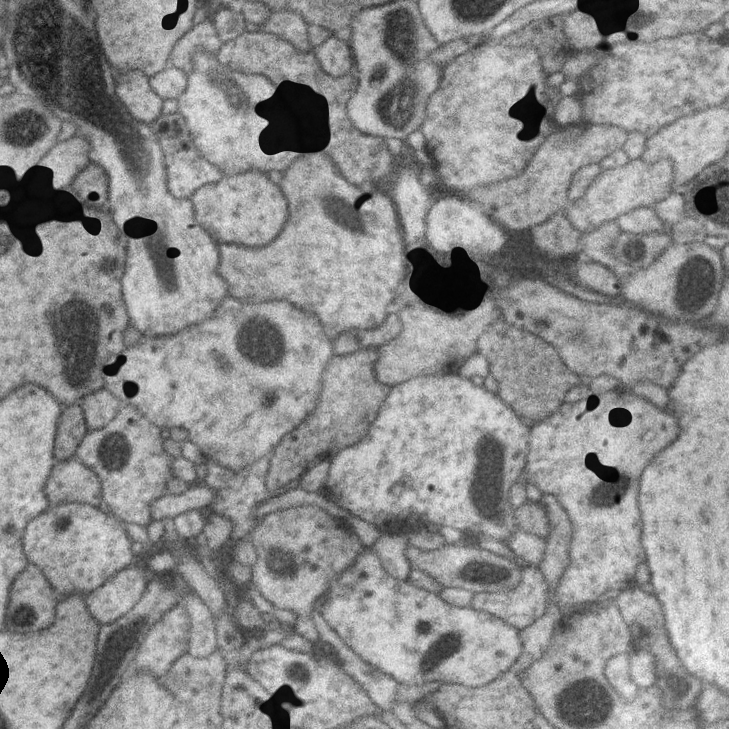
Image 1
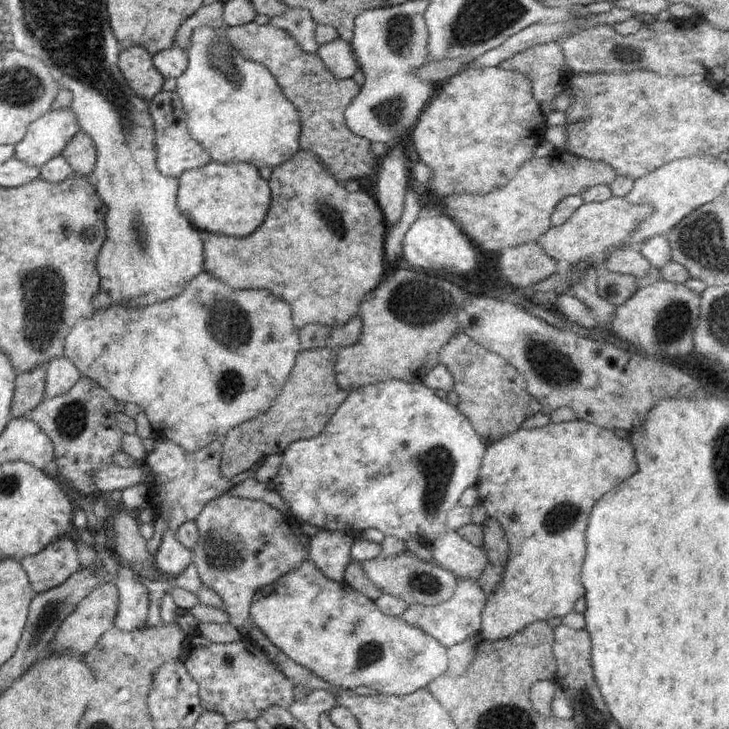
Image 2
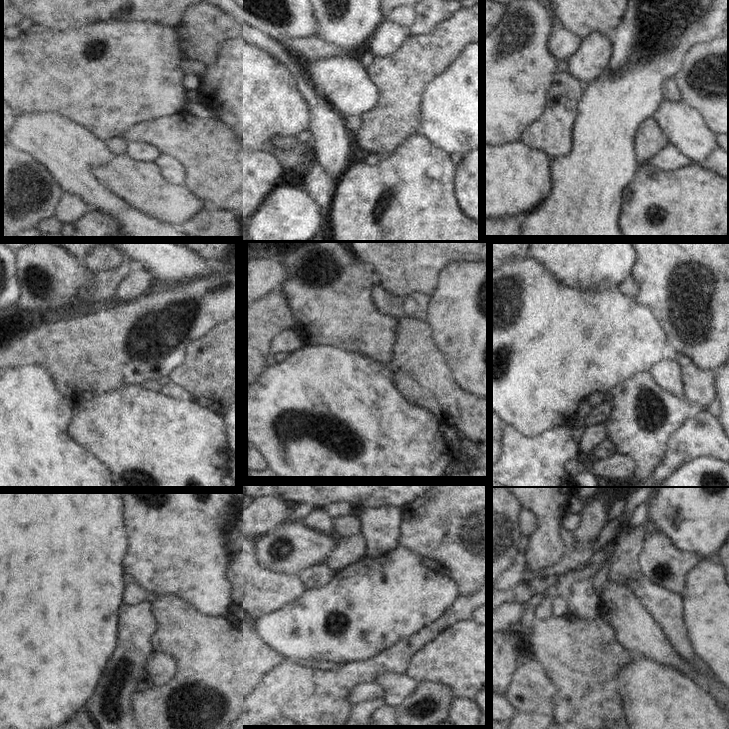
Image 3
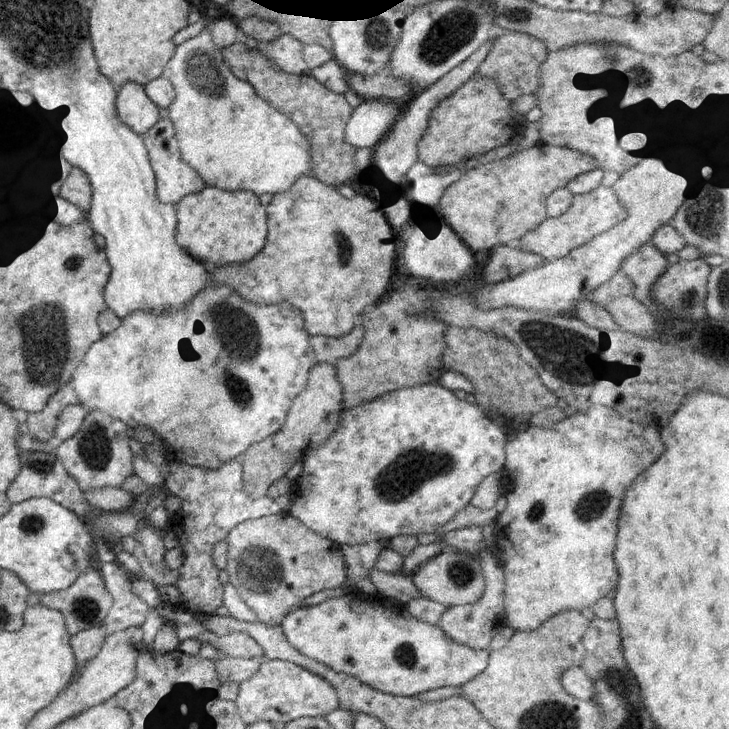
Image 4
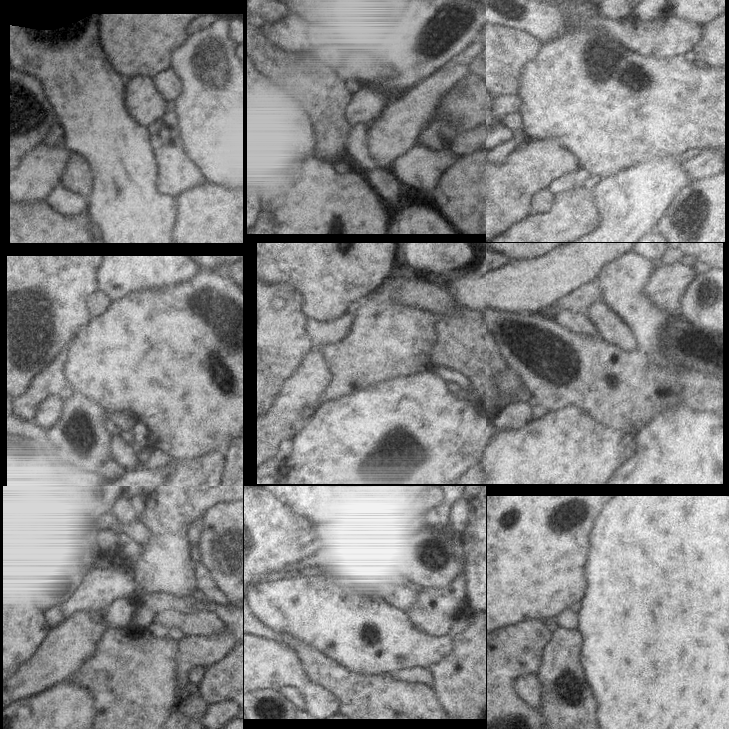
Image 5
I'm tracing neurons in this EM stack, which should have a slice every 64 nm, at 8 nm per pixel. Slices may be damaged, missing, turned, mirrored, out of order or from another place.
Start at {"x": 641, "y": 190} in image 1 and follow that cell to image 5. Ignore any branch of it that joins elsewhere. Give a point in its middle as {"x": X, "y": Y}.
{"x": 574, "y": 214}

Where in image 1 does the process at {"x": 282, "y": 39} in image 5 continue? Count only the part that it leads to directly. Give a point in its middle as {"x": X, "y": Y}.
{"x": 288, "y": 24}

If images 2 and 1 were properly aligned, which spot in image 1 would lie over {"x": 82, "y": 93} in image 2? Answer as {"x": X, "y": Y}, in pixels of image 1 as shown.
{"x": 86, "y": 125}

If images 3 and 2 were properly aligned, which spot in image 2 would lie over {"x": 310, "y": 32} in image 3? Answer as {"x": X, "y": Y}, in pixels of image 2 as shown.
{"x": 420, "y": 60}

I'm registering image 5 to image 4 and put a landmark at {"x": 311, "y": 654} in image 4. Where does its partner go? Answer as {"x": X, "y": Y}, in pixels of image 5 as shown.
{"x": 275, "y": 629}

